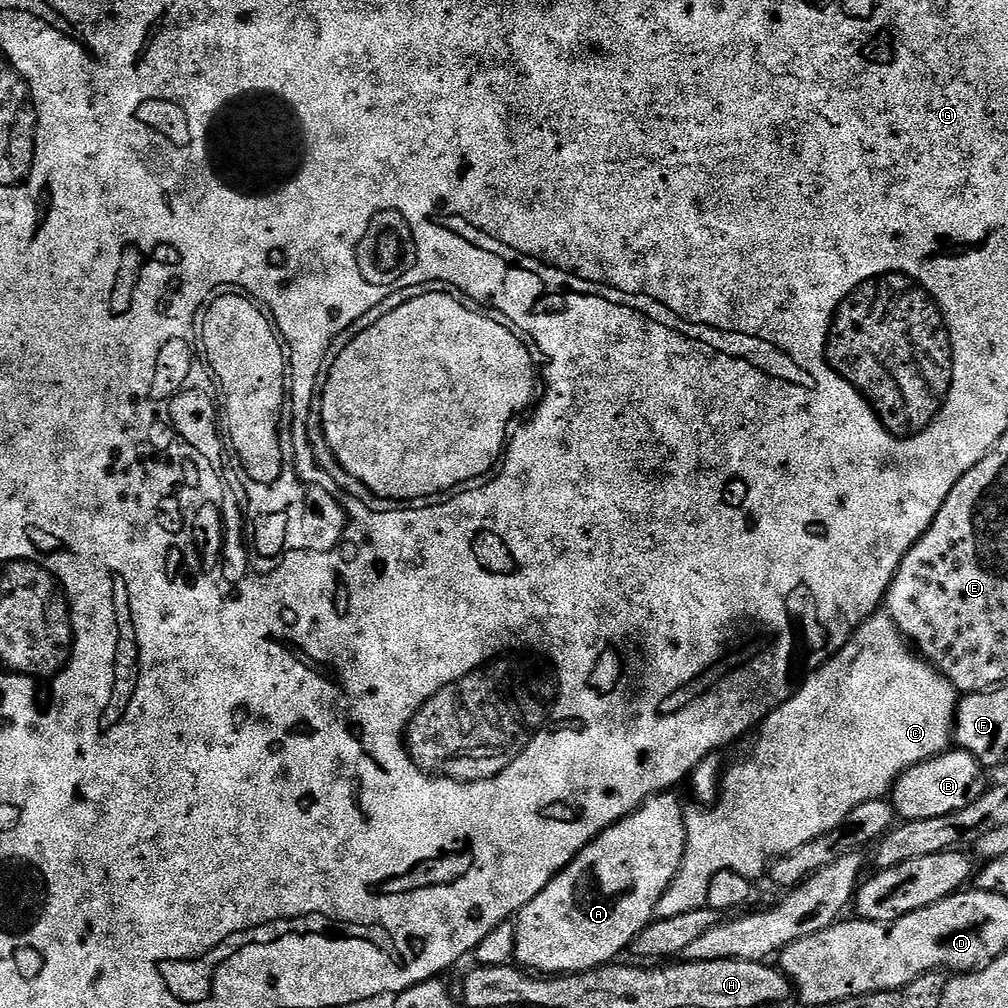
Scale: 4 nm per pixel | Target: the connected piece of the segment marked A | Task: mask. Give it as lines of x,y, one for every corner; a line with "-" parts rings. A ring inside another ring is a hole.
671,791
660,793
658,796
651,796
645,804
635,808
626,818
619,820
614,826
610,826
602,834
598,834
583,848
579,854
562,869
553,880
548,883
540,893
536,895
528,905
515,917
516,925
516,959
515,963
525,970
531,970
536,974
546,976
569,976
575,972
592,972
595,968
603,968
605,964
611,964
624,951
631,949
636,943
638,934
651,923
656,914
656,907
666,894
670,882
678,874
678,870
684,861
684,851
686,850
686,826
684,825
685,805
680,805
680,800

